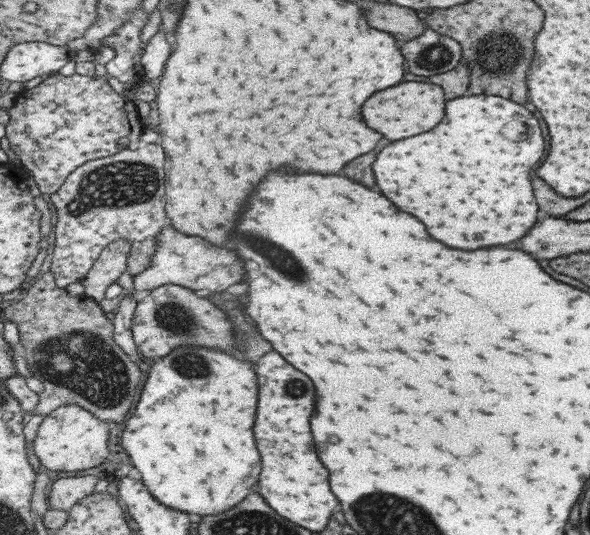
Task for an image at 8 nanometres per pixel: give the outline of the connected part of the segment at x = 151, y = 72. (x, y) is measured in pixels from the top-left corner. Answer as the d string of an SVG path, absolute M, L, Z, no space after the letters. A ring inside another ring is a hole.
M158 21L159 32L148 42L145 54L142 54L142 72L148 80L156 80L162 76L166 68L166 60L170 54L170 44L166 40L164 26Z

